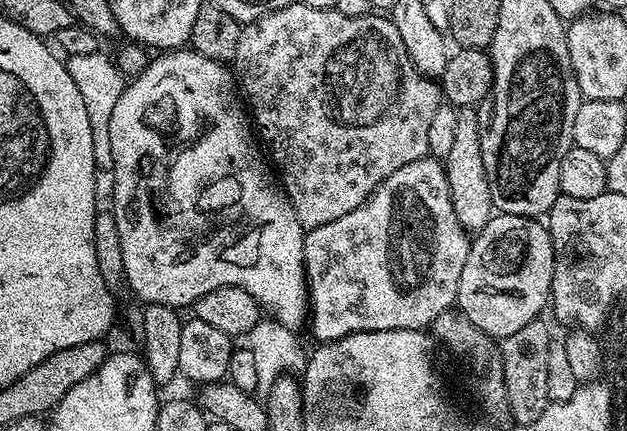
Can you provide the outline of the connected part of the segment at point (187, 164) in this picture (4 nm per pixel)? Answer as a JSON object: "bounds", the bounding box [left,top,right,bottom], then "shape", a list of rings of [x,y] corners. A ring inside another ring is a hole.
{"bounds":[109,47,310,331],"shape":[[[191,47],[161,52],[149,60],[143,72],[135,74],[125,84],[121,98],[115,104],[114,113],[110,118],[109,131],[113,152],[113,167],[110,172],[110,178],[112,178],[110,212],[118,223],[118,239],[122,239],[122,263],[127,288],[129,290],[132,288],[141,297],[141,302],[149,305],[168,305],[171,309],[180,311],[183,310],[183,305],[195,306],[196,300],[202,295],[206,295],[206,291],[214,291],[223,285],[242,287],[242,291],[250,291],[250,295],[254,295],[261,310],[269,318],[277,320],[284,327],[295,331],[302,330],[303,325],[305,328],[310,317],[308,277],[304,274],[304,235],[306,231],[298,223],[298,215],[294,215],[294,207],[289,203],[283,188],[278,184],[277,178],[258,144],[253,122],[250,120],[245,102],[238,92],[238,82],[233,70],[227,64],[214,59],[206,59],[206,55],[197,53]]]}

